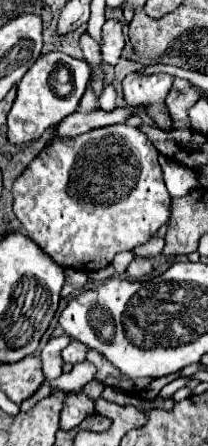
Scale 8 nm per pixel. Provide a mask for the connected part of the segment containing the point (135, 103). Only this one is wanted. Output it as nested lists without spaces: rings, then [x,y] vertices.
[[[128,73],[122,81],[122,91],[128,107],[144,107],[146,113],[156,121],[160,129],[170,131],[170,115],[166,109],[166,95],[172,87],[172,75],[156,73],[156,75],[140,75]]]

